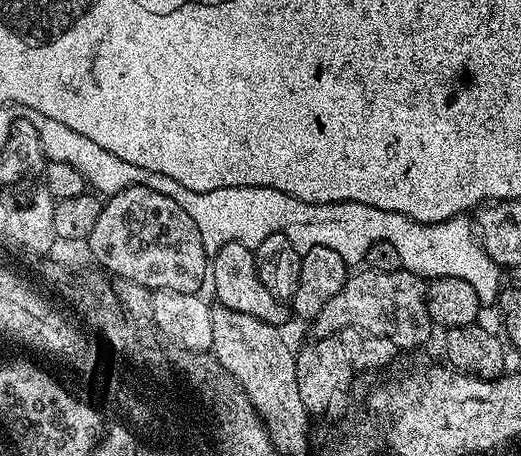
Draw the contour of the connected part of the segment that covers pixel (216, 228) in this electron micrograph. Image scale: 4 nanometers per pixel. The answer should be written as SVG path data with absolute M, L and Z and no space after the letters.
M35 116L33 123L44 157L50 162L69 162L69 166L77 166L77 170L81 170L84 178L91 179L92 176L99 180L97 192L100 197L110 198L121 190L129 190L140 184L149 190L157 190L157 194L173 198L173 202L177 202L177 206L181 206L181 210L193 218L208 257L214 258L221 246L229 242L241 242L241 246L254 250L261 242L265 242L265 238L269 238L269 234L285 234L285 238L289 238L289 242L293 242L300 253L313 250L313 246L329 246L329 250L337 250L337 254L341 254L348 266L359 266L363 264L365 254L369 254L369 246L373 246L373 242L390 242L397 254L401 254L406 271L416 272L424 278L461 278L461 282L469 282L469 286L477 290L480 305L494 305L498 301L501 269L483 249L476 229L466 215L454 216L436 224L422 224L393 210L377 210L377 206L365 206L357 202L310 204L281 190L261 186L237 186L204 192L185 190L181 182L176 182L166 174L141 170L141 166L124 162L122 158L117 158L117 154L101 150L97 142L89 142L89 138L69 130L69 126L53 122L53 118Z

